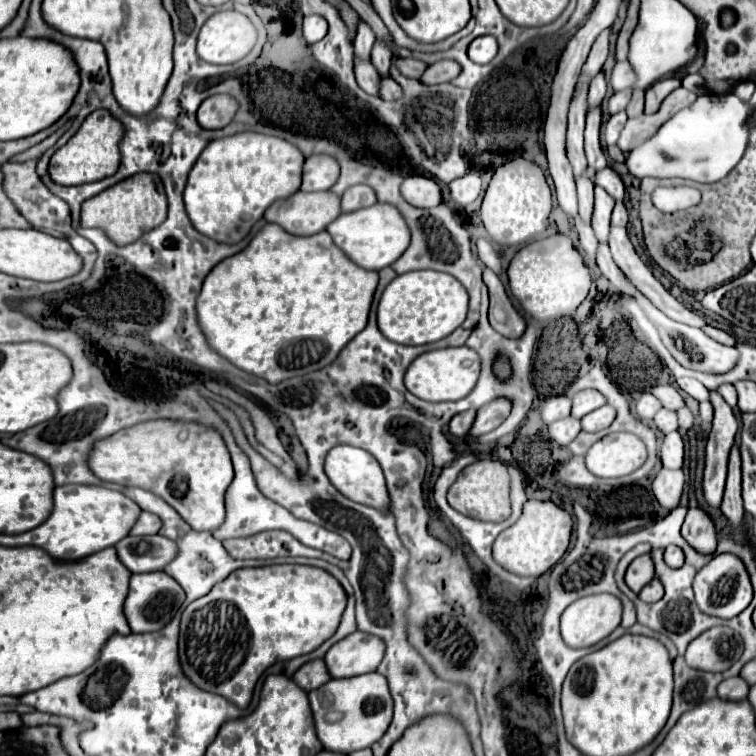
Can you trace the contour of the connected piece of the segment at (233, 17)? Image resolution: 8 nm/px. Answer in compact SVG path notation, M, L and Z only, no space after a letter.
M215 12L199 32L197 56L209 64L235 64L251 52L255 40L255 26L245 14Z

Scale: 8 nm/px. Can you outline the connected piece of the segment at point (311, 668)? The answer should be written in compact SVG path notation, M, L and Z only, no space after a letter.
M313 660L313 662L307 662L303 664L295 674L293 674L293 682L303 688L305 692L311 692L319 686L323 686L325 682L329 682L331 676L325 668L325 662L323 660Z

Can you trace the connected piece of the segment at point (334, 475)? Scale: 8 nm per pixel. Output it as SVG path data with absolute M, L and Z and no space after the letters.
M339 444L339 446L331 448L325 458L325 474L329 476L331 484L347 498L367 504L367 506L375 506L379 510L387 510L389 496L387 496L387 488L385 488L385 478L383 478L379 462L367 450L347 446L347 444Z

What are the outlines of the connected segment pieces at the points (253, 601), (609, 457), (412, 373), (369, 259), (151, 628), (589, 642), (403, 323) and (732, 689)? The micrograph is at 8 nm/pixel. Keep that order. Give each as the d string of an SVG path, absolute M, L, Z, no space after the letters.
M299 564L241 568L229 574L223 582L215 584L207 596L191 602L185 608L179 632L179 662L183 674L201 690L219 694L237 708L247 708L259 676L269 666L309 654L335 634L345 604L347 594L343 586L321 568Z
M629 432L607 434L585 454L585 466L599 478L619 478L635 472L645 462L645 444Z
M443 348L421 354L405 372L405 388L425 402L445 402L445 400L461 400L465 398L477 384L481 370L479 356L467 348Z
M373 204L369 208L359 208L349 214L341 214L335 222L327 226L333 242L345 252L345 256L365 270L383 270L391 266L409 246L409 228L401 218L399 210L391 204Z
M165 572L133 574L131 576L131 586L129 586L129 596L125 600L123 612L125 612L127 624L133 632L157 632L171 622L171 618L175 616L175 612L179 610L183 600L185 600L185 592Z
M611 594L575 600L561 616L561 638L569 648L589 648L621 624L621 602Z
M417 270L397 276L381 294L377 306L379 330L397 344L431 344L449 336L467 316L467 290L453 276L435 270Z
M739 676L727 678L727 680L723 680L717 686L717 696L721 700L733 700L733 702L737 702L737 700L745 700L747 694L749 694L749 684L745 680L741 680Z

